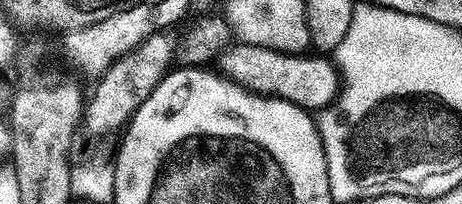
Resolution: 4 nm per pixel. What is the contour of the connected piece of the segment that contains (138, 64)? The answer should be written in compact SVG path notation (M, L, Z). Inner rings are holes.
M168 30L155 32L147 37L137 48L131 49L125 56L119 57L100 76L101 79L88 96L87 106L83 116L84 130L93 135L105 135L108 131L120 132L128 124L129 119L143 101L159 85L162 78L169 74L174 66L173 54L178 54L179 43L172 39Z

